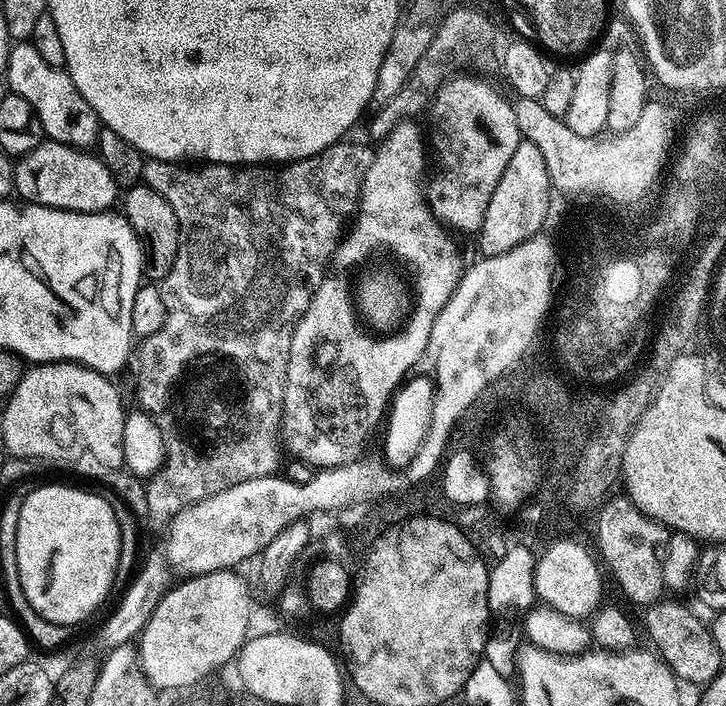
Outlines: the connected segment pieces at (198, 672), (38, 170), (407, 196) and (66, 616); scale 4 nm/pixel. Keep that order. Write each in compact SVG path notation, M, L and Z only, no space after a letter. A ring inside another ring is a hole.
M227 569L191 575L161 595L138 636L138 668L144 678L158 686L205 680L239 655L249 635L252 588L236 573Z
M45 139L34 150L19 157L14 167L15 195L21 201L47 208L61 208L67 212L106 212L113 207L115 200L117 203L116 179L110 170L106 170L99 156L83 147Z
M406 119L384 140L375 145L374 151L376 157L370 164L364 175L364 186L360 191L360 211L351 225L350 231L341 241L339 249L334 257L334 270L329 271L324 277L322 286L314 294L306 314L296 324L294 338L290 342L290 362L286 368L286 394L284 395L284 422L282 425L282 440L295 455L295 459L305 460L312 465L313 469L334 468L340 464L349 463L362 456L365 451L364 443L372 436L372 431L376 427L381 427L386 413L389 411L389 405L392 402L392 396L396 389L406 380L406 377L415 369L416 363L426 350L426 342L430 342L430 330L434 318L446 306L446 302L454 294L462 275L462 263L456 257L456 248L448 241L445 229L440 222L432 215L428 209L425 191L422 189L422 176L424 170L424 156L426 160L426 144L422 139L422 128L416 125L411 119Z
M44 484L25 495L18 514L18 574L26 602L42 618L54 626L80 624L104 599L116 584L116 567L120 553L120 531L114 518L112 500L103 500L96 492L71 488L68 484Z

